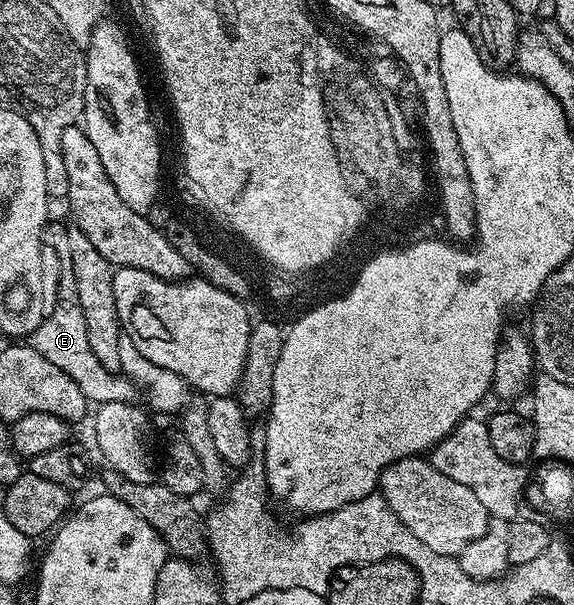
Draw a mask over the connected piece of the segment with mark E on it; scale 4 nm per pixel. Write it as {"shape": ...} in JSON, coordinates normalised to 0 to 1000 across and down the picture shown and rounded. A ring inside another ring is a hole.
{"shape":[[[103,382],[94,392],[94,418],[108,436],[108,453],[101,458],[101,499],[75,522],[70,540],[52,552],[49,564],[59,579],[84,600],[105,607],[111,620],[132,626],[132,640],[146,646],[152,664],[166,671],[204,663],[239,664],[244,645],[225,623],[211,615],[188,610],[167,593],[159,569],[153,567],[153,545],[146,540],[146,514],[139,514],[139,488],[132,488],[132,455],[125,455],[125,415],[118,415],[118,395],[113,383]]]}

